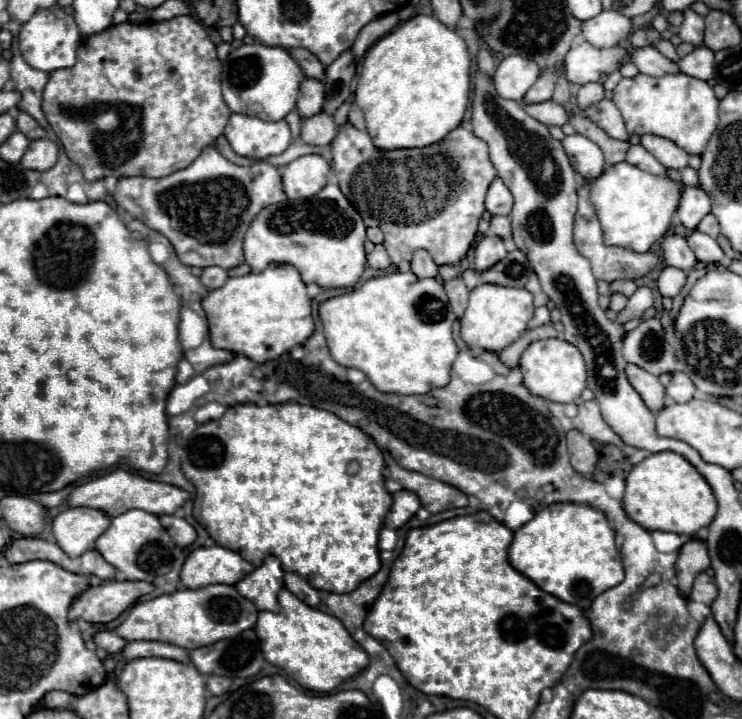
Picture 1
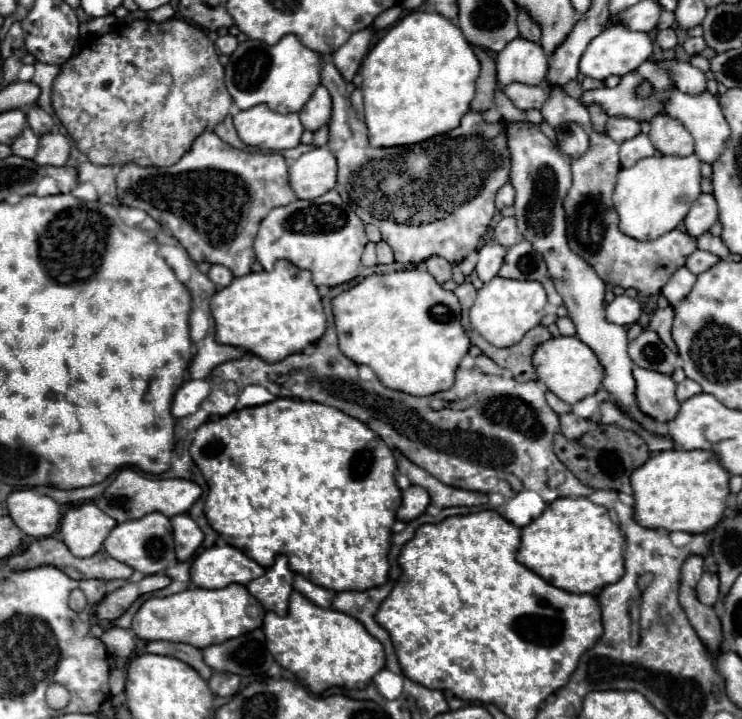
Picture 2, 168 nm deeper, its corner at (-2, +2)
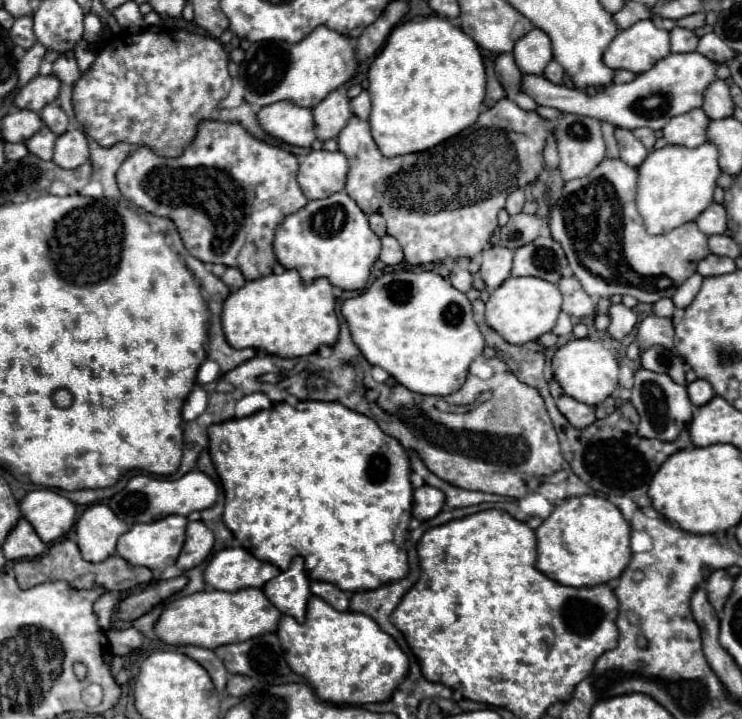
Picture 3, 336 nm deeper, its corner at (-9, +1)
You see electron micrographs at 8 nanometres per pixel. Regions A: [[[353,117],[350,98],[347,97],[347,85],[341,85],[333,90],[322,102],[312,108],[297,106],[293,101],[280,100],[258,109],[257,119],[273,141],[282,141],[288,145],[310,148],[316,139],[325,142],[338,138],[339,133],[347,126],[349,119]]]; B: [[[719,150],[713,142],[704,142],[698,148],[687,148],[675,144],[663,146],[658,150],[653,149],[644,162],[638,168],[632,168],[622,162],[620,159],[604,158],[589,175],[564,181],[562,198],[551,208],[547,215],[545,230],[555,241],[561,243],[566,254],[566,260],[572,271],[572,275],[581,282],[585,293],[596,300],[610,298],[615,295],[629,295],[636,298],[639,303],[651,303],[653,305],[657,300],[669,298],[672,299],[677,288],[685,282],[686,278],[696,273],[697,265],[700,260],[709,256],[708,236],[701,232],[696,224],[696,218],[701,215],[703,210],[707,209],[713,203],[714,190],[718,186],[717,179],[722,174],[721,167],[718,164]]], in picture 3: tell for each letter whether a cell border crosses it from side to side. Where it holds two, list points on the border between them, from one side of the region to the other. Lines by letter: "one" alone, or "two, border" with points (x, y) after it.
A: two, border (312, 109), (313, 133), (316, 138)
B: two, border (638, 168), (635, 202), (643, 226), (648, 233), (664, 233), (687, 221), (695, 221)

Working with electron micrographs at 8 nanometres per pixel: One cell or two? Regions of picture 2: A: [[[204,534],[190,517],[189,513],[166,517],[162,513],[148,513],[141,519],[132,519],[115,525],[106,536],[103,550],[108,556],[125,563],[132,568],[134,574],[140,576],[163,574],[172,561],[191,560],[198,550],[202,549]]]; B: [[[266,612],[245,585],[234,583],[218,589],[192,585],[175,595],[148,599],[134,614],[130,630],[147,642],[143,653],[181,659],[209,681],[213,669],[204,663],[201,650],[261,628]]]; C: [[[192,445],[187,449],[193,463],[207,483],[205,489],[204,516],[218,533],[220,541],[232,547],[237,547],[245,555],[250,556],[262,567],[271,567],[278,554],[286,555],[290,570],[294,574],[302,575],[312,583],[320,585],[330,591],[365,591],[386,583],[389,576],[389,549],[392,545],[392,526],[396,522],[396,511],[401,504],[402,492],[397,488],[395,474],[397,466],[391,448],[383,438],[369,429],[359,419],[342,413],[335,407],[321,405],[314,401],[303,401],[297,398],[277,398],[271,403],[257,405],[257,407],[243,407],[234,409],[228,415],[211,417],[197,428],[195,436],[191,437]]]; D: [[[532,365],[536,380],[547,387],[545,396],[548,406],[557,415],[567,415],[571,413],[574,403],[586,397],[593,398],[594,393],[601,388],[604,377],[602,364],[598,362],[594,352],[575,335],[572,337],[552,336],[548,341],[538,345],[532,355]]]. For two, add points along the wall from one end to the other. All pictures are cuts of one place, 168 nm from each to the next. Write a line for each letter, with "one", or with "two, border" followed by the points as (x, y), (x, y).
A: two, border (170, 518), (173, 538), (175, 558)
B: two, border (147, 642), (149, 640), (161, 639), (188, 642), (200, 650)
C: one
D: two, border (547, 390), (549, 389), (571, 405)

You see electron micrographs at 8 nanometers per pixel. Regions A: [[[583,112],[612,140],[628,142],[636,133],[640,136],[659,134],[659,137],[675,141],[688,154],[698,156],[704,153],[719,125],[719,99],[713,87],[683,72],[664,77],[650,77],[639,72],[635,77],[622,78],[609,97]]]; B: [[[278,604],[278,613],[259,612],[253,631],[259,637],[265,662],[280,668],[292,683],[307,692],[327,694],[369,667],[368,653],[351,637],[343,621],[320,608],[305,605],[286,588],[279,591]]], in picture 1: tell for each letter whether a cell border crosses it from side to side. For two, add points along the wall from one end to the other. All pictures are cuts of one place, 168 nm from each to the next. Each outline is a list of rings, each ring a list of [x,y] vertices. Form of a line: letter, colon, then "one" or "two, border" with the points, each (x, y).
A: two, border (609, 96), (609, 99), (621, 114), (625, 128), (630, 135)
B: one

